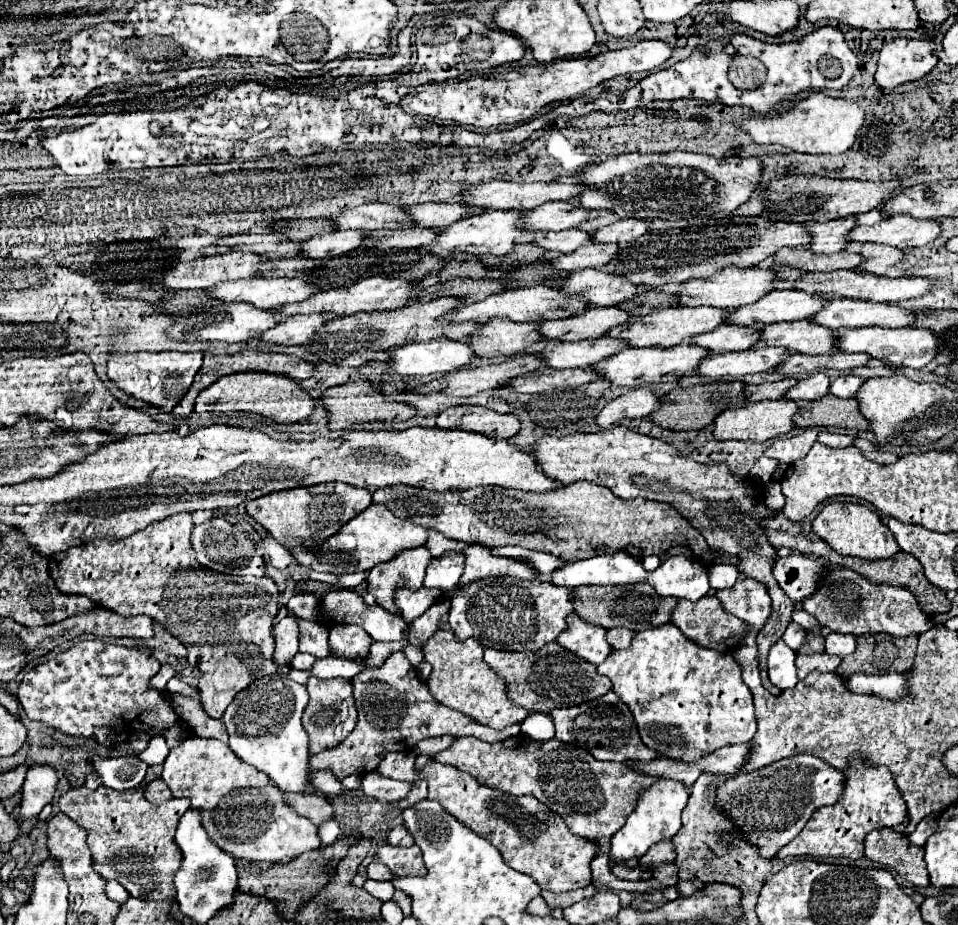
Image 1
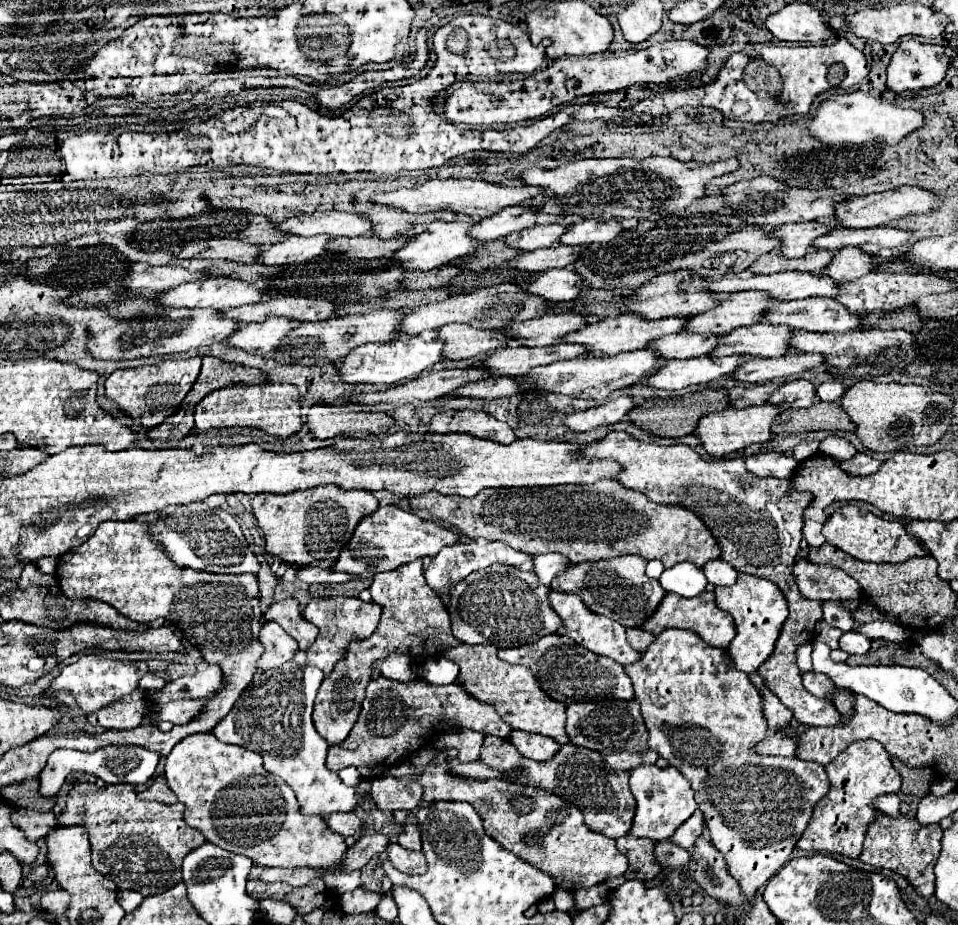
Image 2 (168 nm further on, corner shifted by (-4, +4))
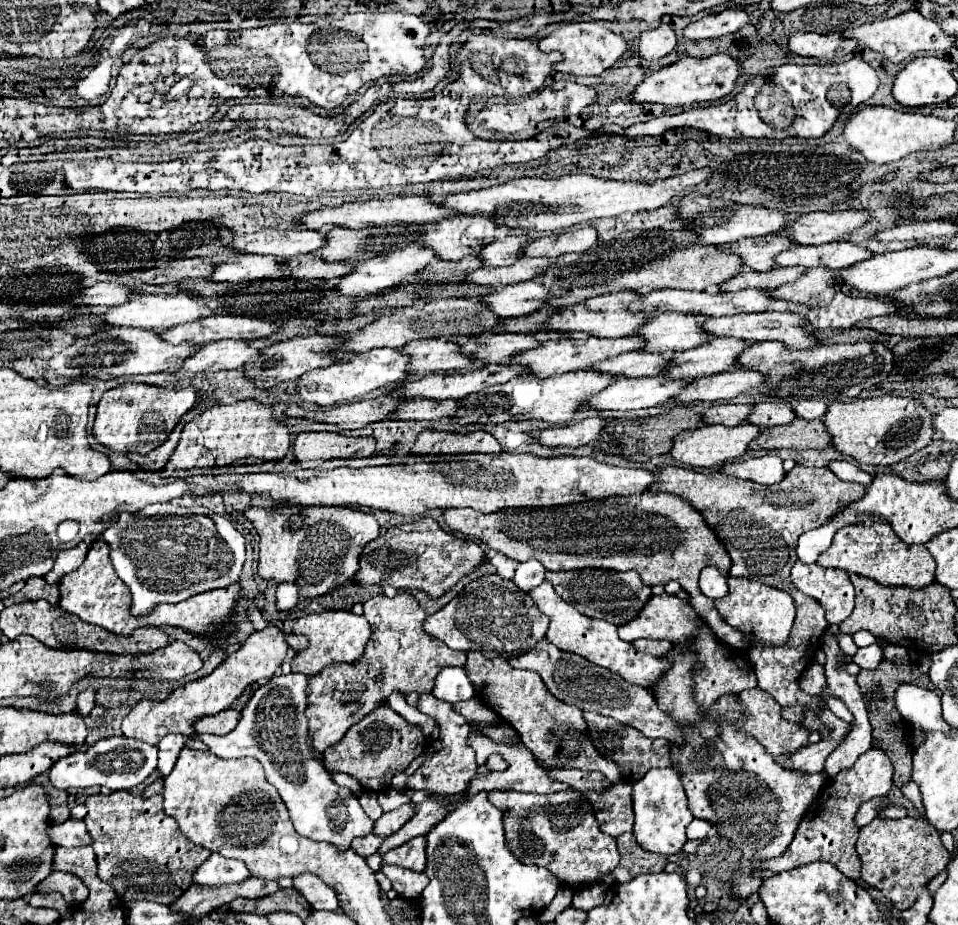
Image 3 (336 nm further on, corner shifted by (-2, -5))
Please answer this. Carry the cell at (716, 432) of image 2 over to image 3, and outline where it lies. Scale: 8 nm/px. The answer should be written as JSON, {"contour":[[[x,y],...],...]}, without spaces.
{"contour":[[[742,423],[742,425],[736,425],[736,427],[704,425],[704,427],[698,427],[694,431],[680,433],[674,441],[670,455],[674,459],[686,463],[686,465],[692,465],[692,467],[720,467],[722,463],[728,463],[728,461],[742,457],[748,451],[748,445],[756,437],[758,431],[760,431],[760,427],[752,425],[752,423]]]}

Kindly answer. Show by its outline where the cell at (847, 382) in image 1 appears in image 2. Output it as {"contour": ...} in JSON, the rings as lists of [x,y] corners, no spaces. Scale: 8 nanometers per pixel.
{"contour":[[[836,380],[824,382],[824,384],[820,384],[820,386],[816,388],[816,396],[818,396],[820,400],[824,400],[824,402],[838,402],[844,392],[846,392],[844,384],[842,384],[842,382],[836,382]]]}

